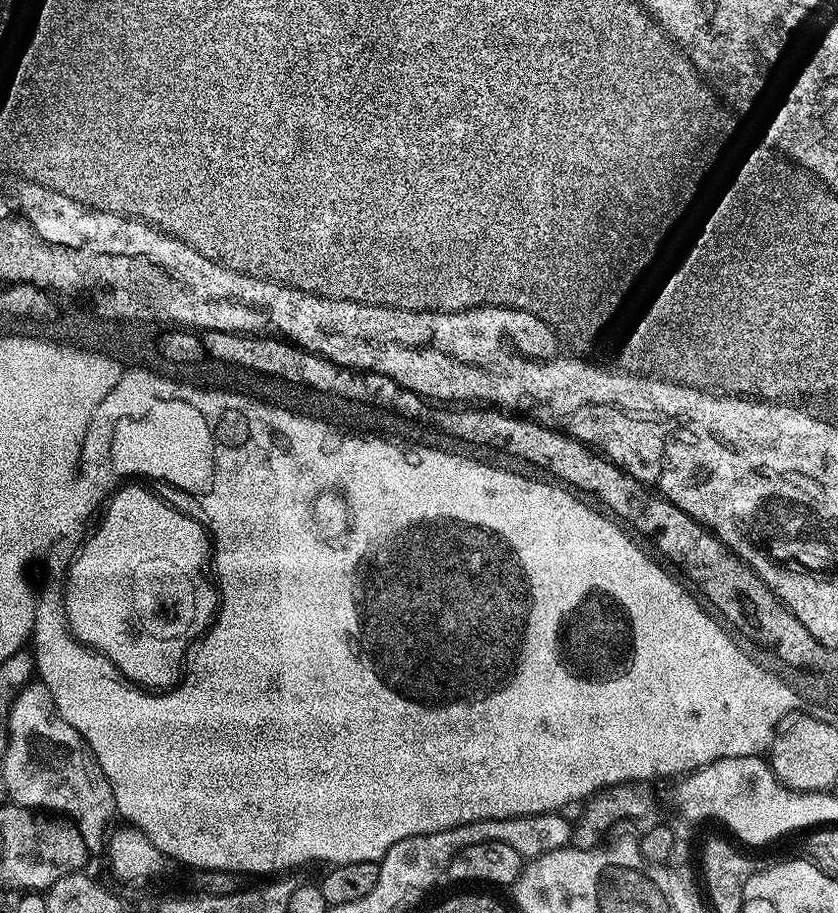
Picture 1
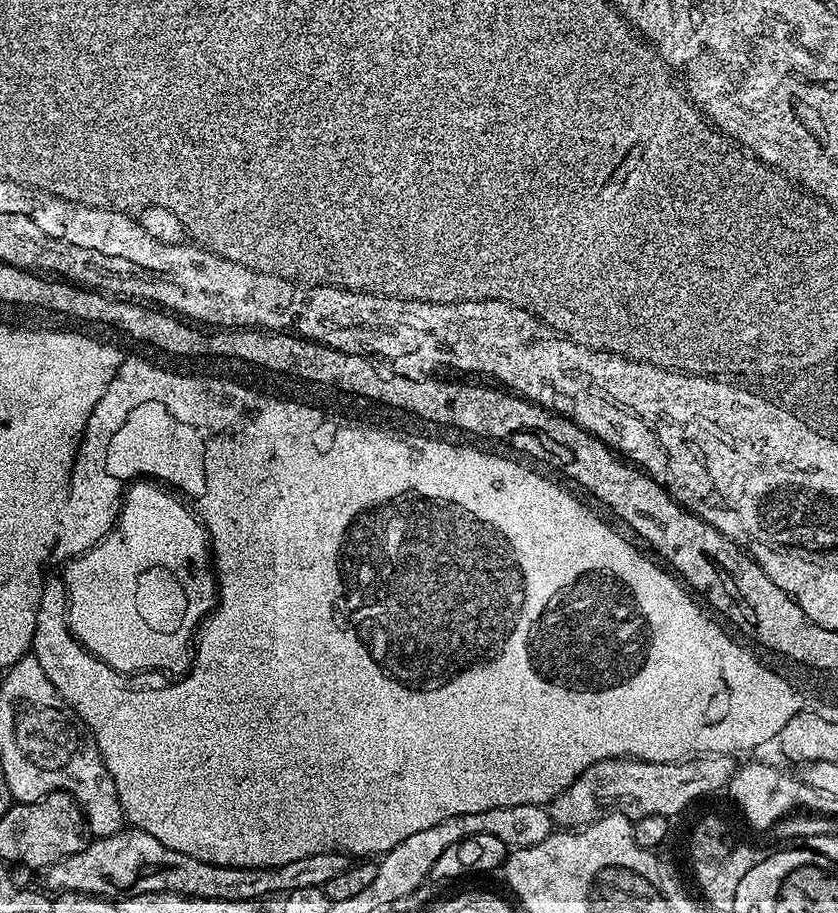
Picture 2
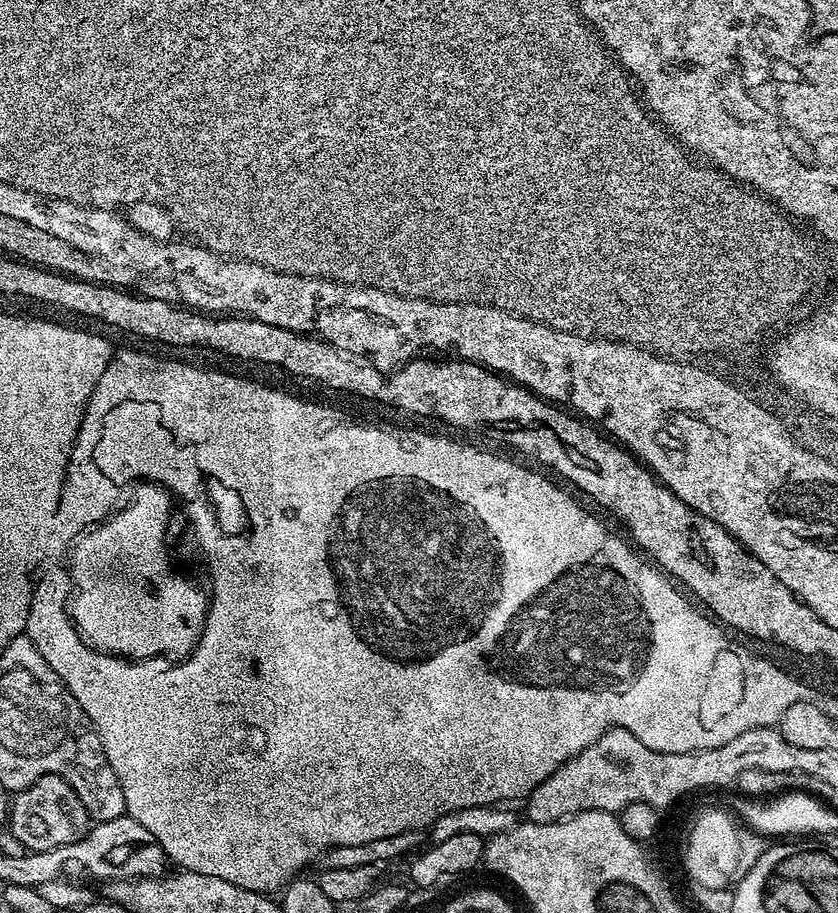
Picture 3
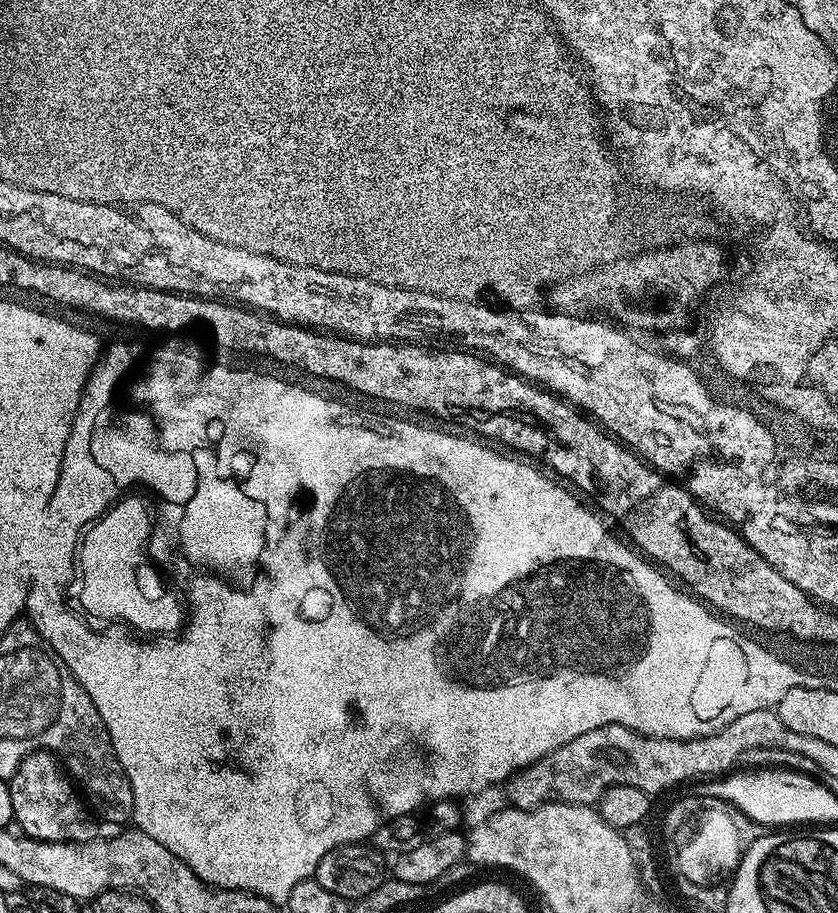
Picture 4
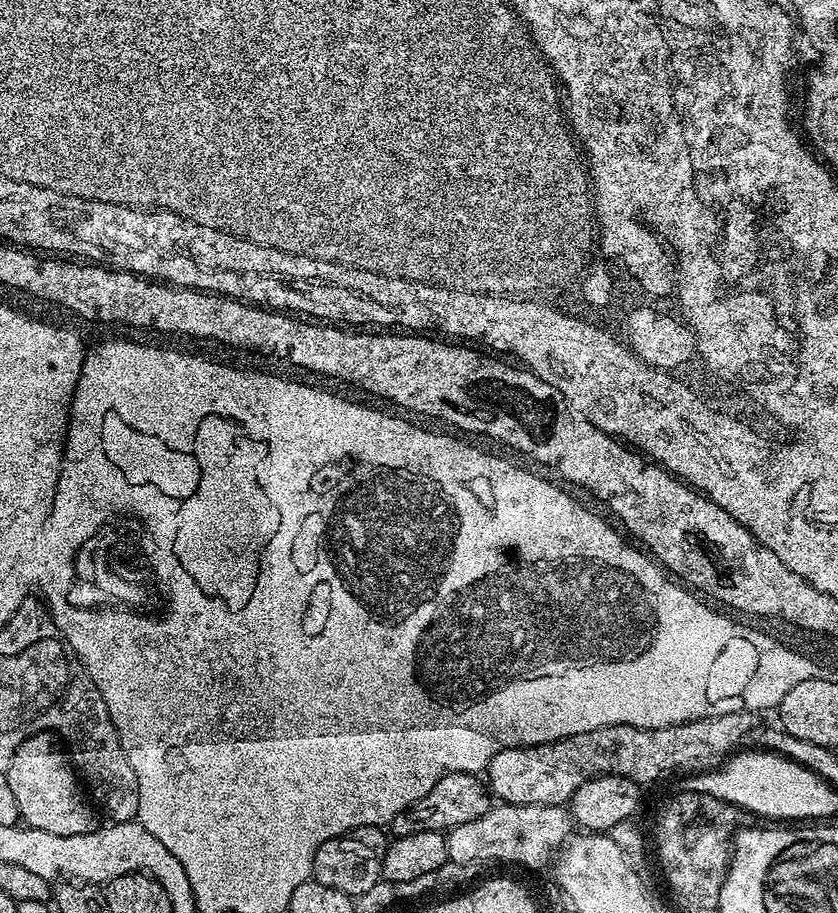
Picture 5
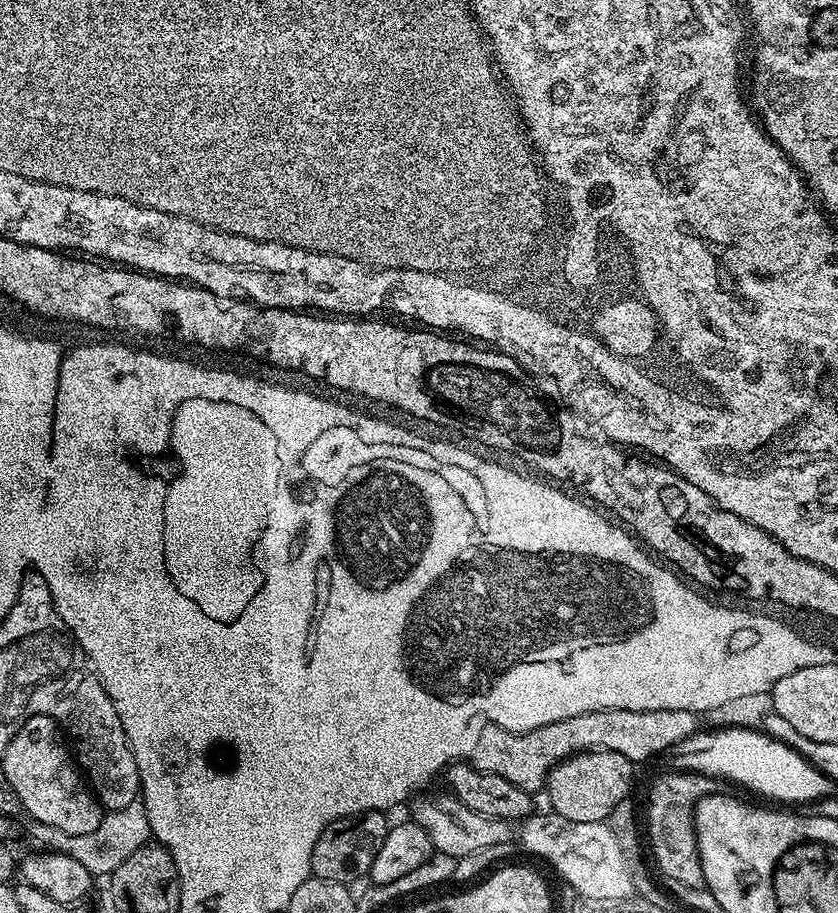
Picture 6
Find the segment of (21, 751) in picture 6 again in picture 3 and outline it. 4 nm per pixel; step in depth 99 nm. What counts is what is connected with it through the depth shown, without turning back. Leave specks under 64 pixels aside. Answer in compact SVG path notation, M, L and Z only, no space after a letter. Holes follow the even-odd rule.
M40 776L28 788L15 793L10 800L6 827L28 852L52 851L56 847L70 846L88 833L90 817L82 798L60 776Z

